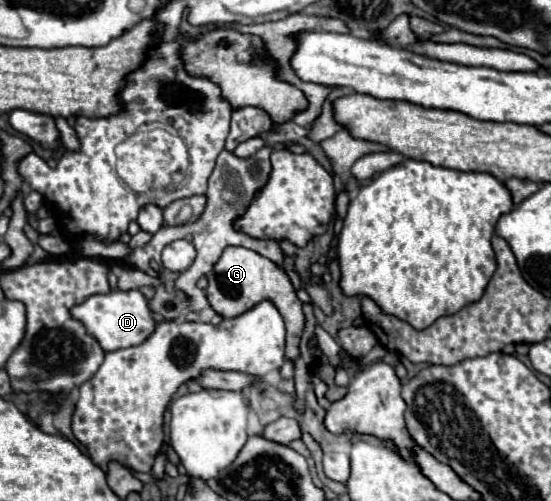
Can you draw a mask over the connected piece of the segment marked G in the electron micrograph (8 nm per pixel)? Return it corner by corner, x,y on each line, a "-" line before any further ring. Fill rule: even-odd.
226,247
214,269
208,273
206,297
210,301
210,307
224,319
238,317
260,301
272,301
286,323
286,359
296,363
296,359
300,357
300,337
304,333
304,313
302,301
296,297
296,291
282,267
246,247

